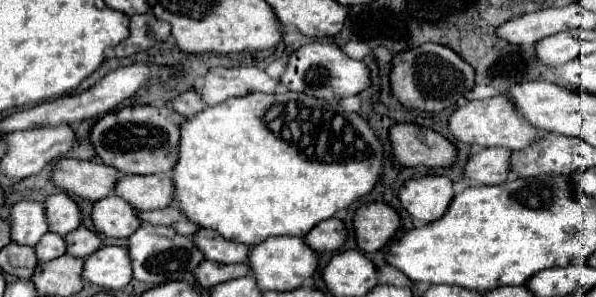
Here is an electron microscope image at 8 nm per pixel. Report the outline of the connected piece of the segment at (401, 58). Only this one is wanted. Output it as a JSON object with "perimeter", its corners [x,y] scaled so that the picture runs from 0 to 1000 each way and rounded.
{"perimeter":[[[713,145],[700,165],[669,178],[659,199],[656,232],[656,300],[663,327],[683,367],[737,380],[750,360],[760,360],[770,327],[790,306],[797,286],[797,232],[777,205],[760,165],[733,145]]]}

